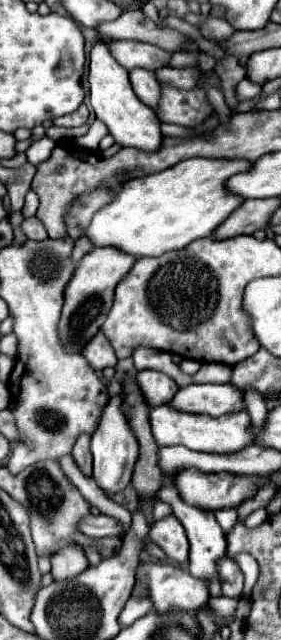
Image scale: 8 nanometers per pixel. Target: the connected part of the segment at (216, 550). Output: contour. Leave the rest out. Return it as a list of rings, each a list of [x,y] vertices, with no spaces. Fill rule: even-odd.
[[[165,485],[159,491],[159,501],[167,501],[173,507],[173,515],[183,523],[187,537],[189,537],[189,571],[193,577],[207,581],[209,585],[209,593],[211,595],[221,595],[221,585],[219,585],[219,575],[217,575],[217,561],[225,557],[227,553],[227,541],[225,541],[225,533],[221,531],[215,515],[211,511],[203,511],[197,507],[187,505],[185,501],[181,501],[175,485]]]

